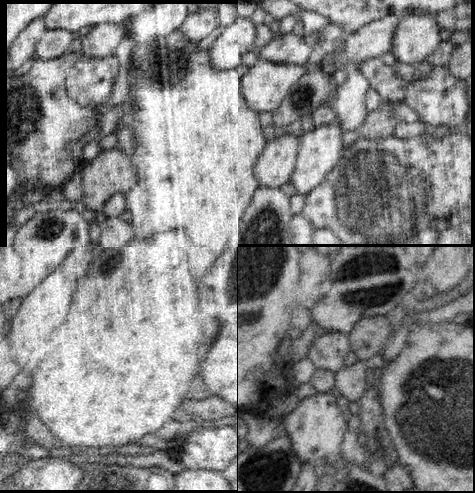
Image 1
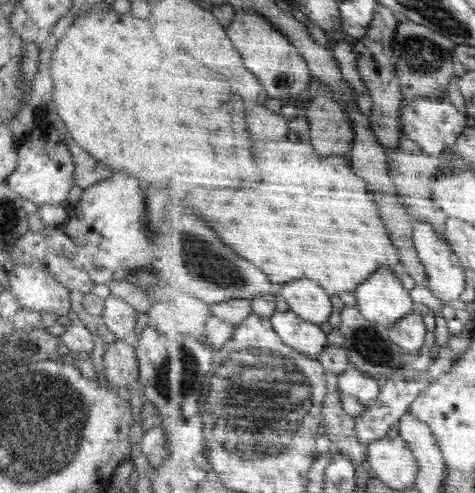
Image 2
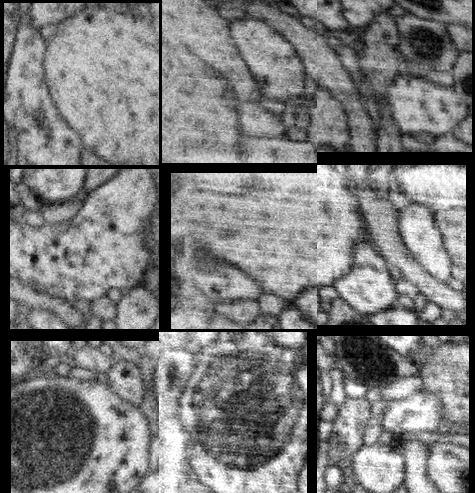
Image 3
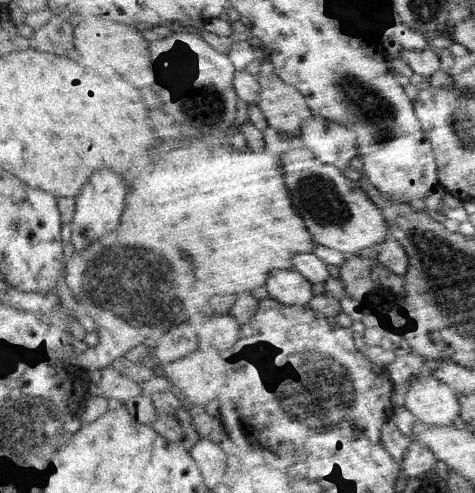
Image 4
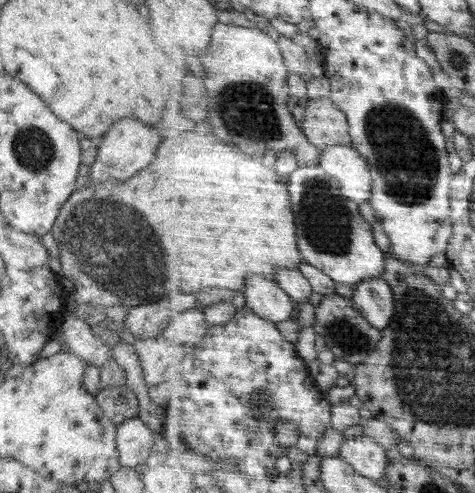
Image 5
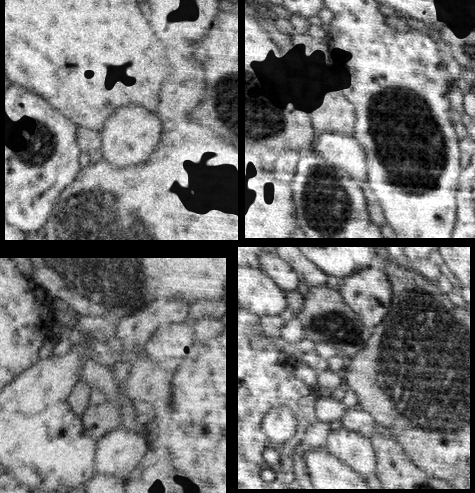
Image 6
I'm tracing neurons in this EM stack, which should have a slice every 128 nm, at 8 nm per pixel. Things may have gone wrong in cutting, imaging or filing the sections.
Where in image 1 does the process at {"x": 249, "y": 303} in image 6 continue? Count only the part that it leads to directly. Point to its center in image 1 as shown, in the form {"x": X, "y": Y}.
{"x": 320, "y": 145}

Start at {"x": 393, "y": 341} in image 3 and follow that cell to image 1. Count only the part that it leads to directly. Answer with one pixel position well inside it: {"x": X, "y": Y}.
{"x": 289, "y": 46}

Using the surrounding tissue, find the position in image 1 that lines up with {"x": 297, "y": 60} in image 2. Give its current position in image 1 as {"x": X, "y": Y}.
{"x": 50, "y": 228}

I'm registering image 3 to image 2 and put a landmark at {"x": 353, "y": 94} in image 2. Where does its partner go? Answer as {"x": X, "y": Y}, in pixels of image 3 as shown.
{"x": 349, "y": 81}

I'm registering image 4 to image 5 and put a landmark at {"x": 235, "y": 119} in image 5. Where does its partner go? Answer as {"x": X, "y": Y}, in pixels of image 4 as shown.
{"x": 193, "y": 127}

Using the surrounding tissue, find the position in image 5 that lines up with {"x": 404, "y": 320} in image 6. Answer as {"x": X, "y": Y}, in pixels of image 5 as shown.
{"x": 409, "y": 324}

